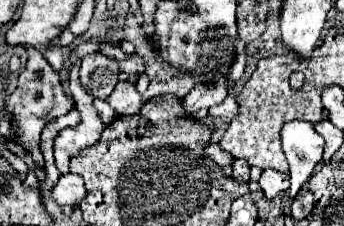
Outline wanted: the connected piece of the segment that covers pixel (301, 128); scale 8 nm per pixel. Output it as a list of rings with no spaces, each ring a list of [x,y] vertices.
[[[290,121],[282,127],[282,149],[286,153],[288,165],[290,165],[290,197],[296,197],[302,185],[310,179],[314,167],[322,161],[322,151],[324,151],[324,139],[314,131],[312,123],[308,121]]]

